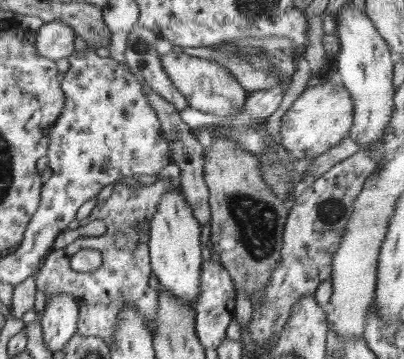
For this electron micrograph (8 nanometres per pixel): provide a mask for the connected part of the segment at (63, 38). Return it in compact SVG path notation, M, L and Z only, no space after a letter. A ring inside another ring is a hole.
M44 22L37 31L35 47L40 57L58 61L72 55L76 33L68 24L61 22Z

